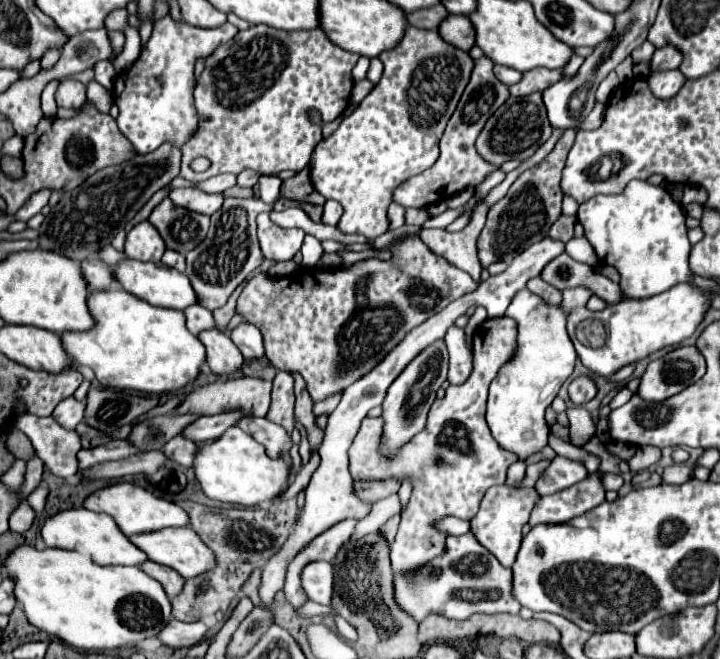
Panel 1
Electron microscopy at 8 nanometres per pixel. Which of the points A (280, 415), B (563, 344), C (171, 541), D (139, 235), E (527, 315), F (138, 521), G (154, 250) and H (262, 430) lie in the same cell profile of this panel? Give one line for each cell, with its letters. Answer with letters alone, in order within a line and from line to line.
A
B E
C
D G
F
H

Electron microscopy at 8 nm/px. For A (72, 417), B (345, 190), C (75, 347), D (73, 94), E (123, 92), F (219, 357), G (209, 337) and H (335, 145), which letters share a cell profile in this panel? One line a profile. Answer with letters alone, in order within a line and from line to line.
A
B H
C
D
E
F G

